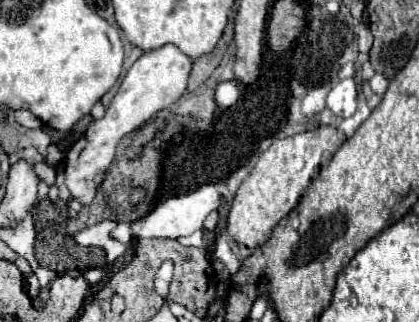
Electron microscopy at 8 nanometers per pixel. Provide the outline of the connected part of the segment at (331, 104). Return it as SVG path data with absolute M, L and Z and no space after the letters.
M354 78L340 80L328 94L326 106L340 118L350 118L356 112L356 82Z

